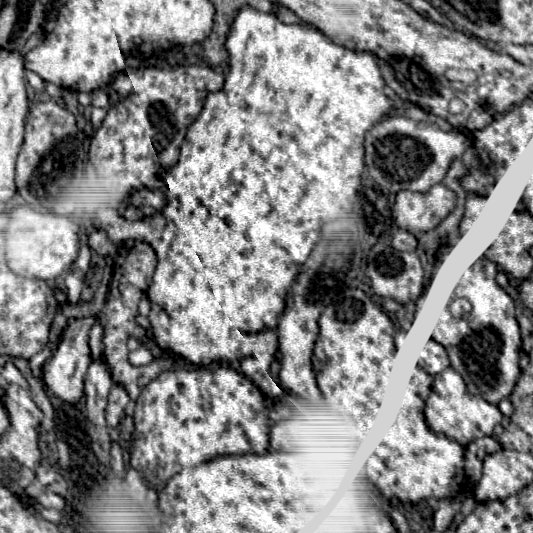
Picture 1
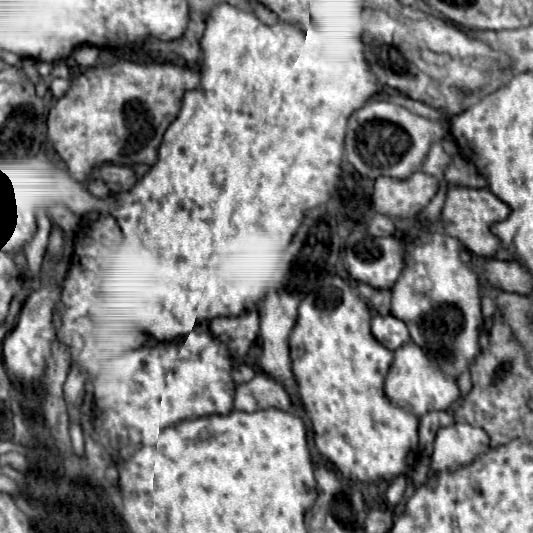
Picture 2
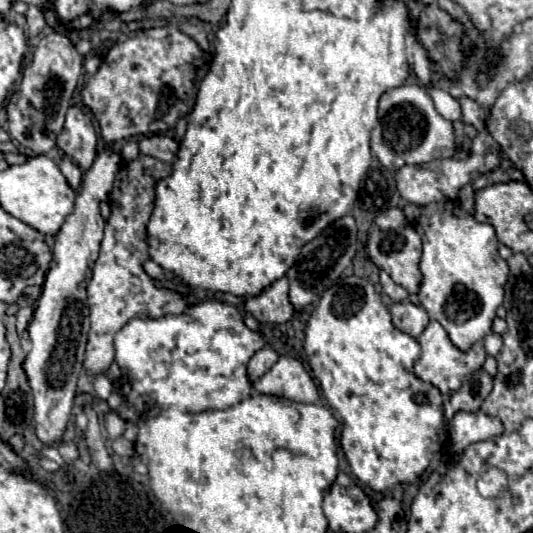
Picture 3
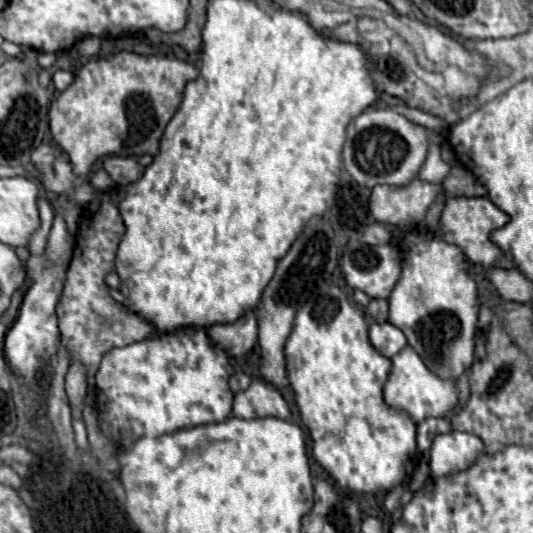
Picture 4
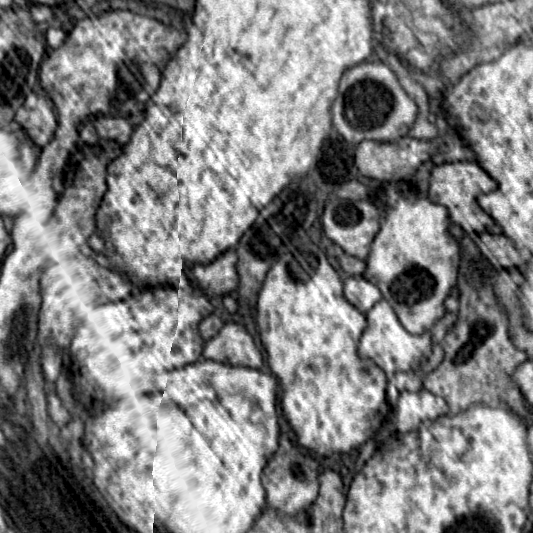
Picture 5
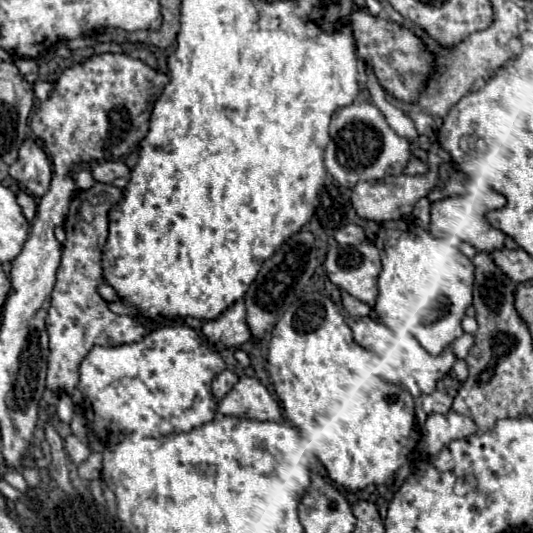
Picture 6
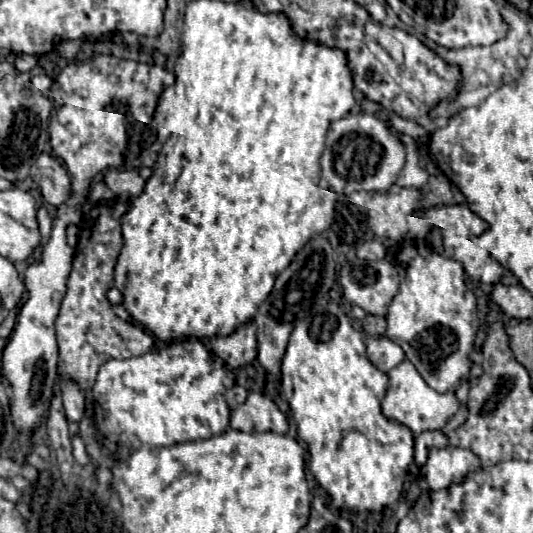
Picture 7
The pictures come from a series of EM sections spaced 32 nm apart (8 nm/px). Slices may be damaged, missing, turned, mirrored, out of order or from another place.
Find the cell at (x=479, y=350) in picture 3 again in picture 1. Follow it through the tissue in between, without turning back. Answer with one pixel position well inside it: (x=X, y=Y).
(x=453, y=411)

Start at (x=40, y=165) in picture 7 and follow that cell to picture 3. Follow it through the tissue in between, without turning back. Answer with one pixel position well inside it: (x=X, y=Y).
(x=78, y=138)

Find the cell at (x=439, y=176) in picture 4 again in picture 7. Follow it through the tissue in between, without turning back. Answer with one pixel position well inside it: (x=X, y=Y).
(x=413, y=177)

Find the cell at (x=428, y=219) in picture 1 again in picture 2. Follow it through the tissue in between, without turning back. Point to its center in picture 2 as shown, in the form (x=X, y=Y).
(x=392, y=197)

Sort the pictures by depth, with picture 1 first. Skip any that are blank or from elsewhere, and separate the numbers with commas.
1, 2, 4, 7, 5, 6, 3

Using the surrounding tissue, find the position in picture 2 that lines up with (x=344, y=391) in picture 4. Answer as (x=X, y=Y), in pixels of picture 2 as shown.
(x=346, y=383)

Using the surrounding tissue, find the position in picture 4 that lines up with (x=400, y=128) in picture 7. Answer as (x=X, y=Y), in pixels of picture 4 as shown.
(x=422, y=121)

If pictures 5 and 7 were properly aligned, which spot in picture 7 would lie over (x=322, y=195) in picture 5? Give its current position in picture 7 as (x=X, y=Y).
(x=338, y=257)

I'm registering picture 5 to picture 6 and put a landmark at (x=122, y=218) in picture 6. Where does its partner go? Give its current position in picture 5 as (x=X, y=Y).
(x=122, y=175)

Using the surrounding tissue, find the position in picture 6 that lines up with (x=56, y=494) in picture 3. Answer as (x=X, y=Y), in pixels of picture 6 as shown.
(x=23, y=523)

